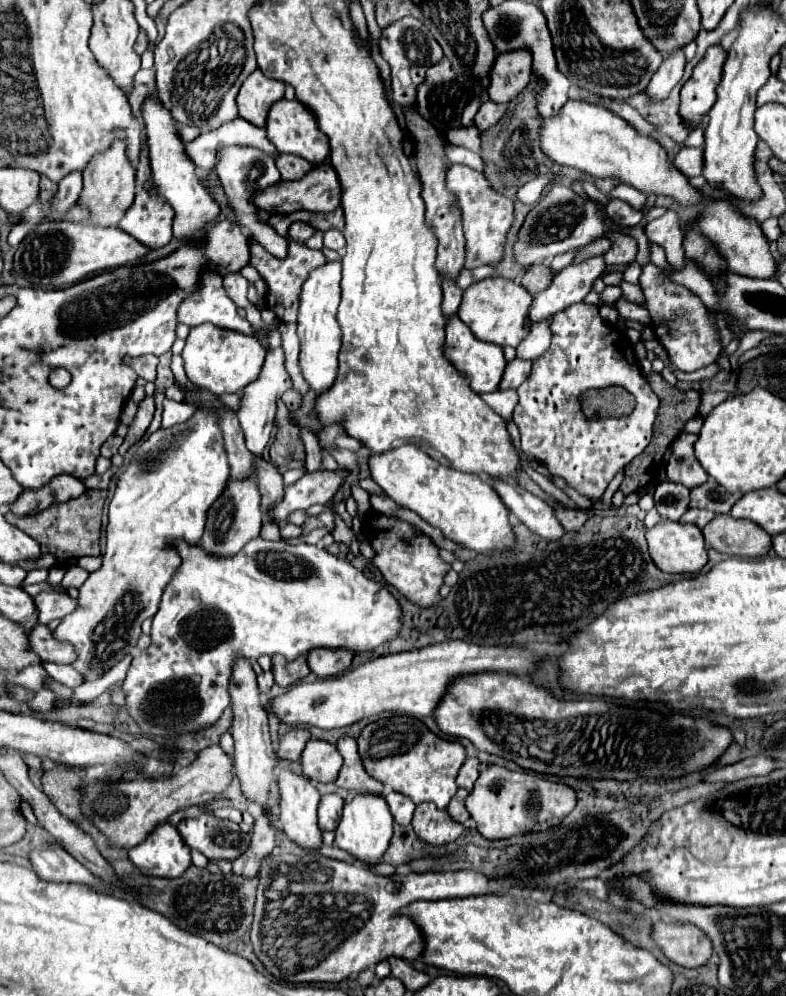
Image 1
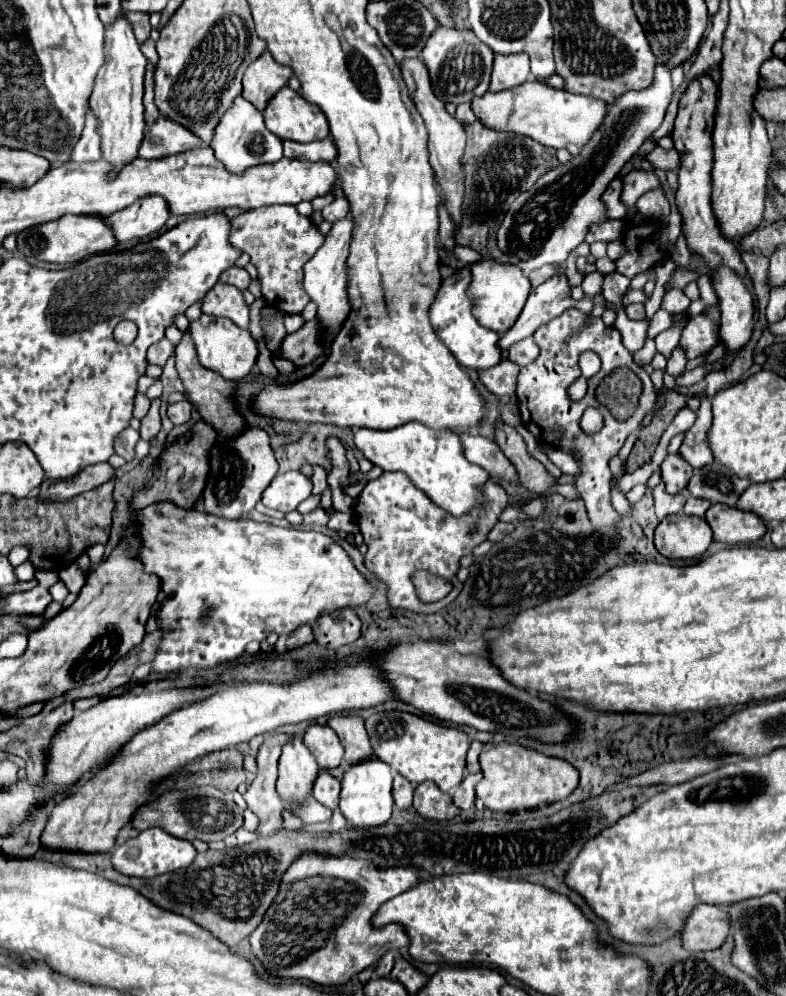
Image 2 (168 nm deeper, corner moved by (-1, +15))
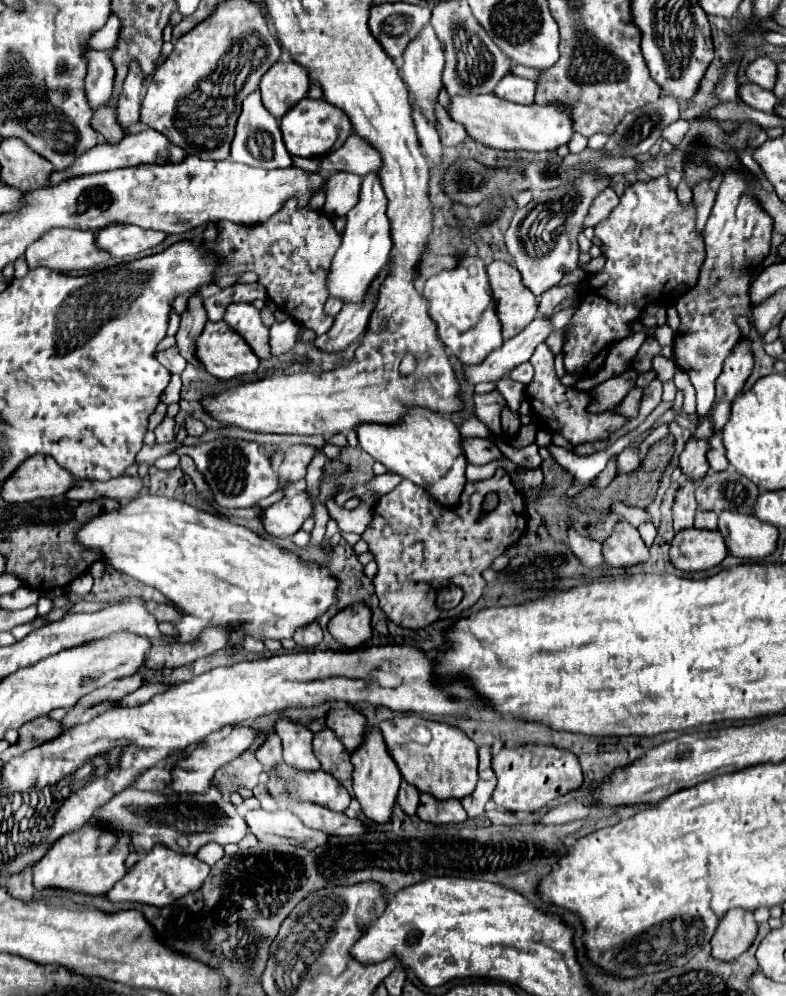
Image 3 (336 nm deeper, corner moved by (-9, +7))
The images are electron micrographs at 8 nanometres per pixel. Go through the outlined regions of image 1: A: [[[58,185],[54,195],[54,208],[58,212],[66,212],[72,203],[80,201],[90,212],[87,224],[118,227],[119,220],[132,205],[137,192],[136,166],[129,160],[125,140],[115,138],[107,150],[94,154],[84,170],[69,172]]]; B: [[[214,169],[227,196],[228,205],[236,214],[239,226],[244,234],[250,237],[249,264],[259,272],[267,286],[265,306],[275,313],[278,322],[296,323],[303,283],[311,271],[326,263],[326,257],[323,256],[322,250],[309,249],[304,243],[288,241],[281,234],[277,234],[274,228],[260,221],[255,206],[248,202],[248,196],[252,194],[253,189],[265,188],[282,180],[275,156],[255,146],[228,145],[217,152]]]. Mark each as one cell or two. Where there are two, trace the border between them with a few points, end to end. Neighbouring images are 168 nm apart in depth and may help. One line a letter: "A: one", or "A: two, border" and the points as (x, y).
A: two, border (82, 171), (82, 188), (78, 200)
B: two, border (250, 238), (252, 237), (277, 258), (285, 256), (289, 241)

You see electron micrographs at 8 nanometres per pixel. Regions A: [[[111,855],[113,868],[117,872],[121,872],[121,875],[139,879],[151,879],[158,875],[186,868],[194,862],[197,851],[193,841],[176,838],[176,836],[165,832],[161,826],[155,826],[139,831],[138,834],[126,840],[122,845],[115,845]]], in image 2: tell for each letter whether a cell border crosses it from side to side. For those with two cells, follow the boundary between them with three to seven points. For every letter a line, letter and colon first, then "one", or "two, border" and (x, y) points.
A: one

